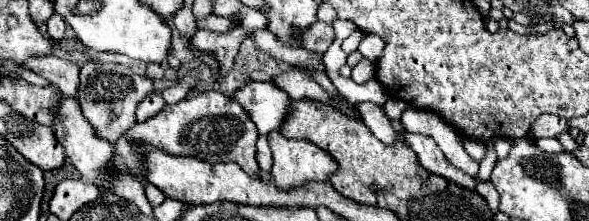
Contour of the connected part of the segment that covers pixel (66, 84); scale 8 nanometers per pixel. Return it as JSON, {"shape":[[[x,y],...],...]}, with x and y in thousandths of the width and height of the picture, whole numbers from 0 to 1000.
{"shape":[[[65,258],[65,267],[51,267],[44,303],[65,330],[68,348],[81,357],[88,385],[95,385],[109,439],[119,448],[132,439],[136,303],[129,285],[98,258]]]}

